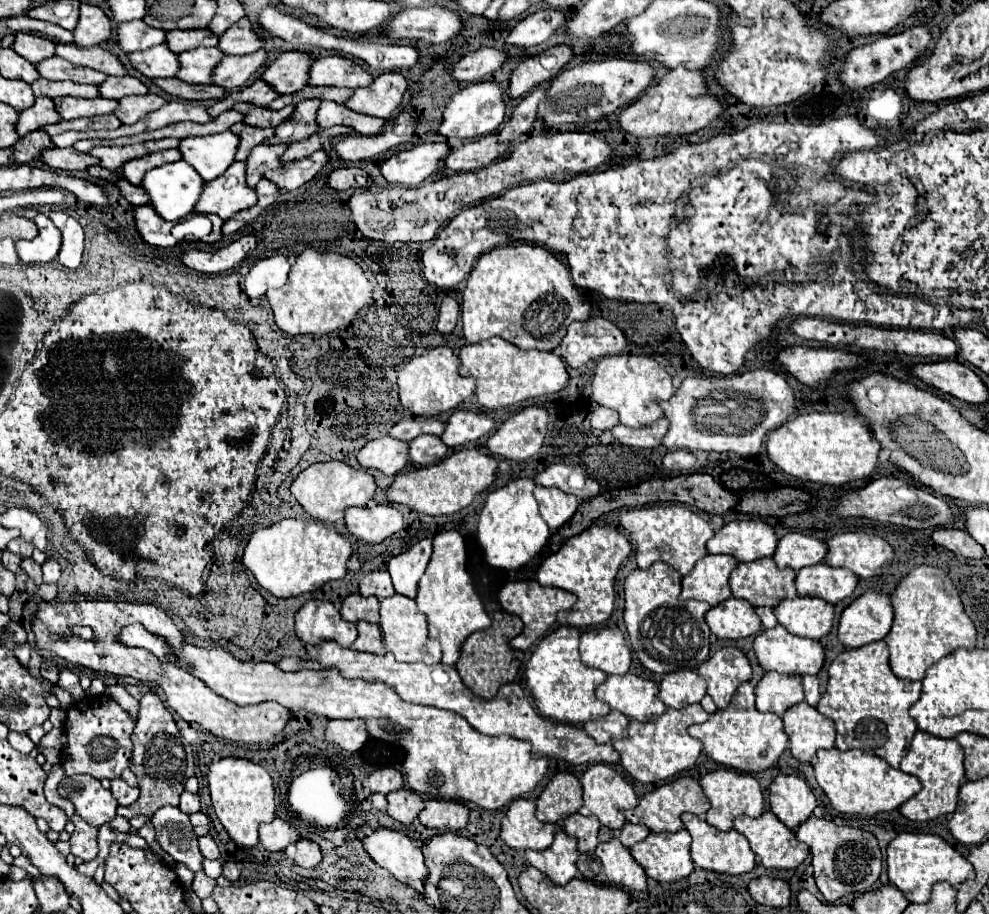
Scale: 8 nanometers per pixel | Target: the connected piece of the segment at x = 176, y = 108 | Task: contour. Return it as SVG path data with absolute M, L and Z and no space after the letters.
M168 101L162 109L148 113L140 121L132 125L122 125L116 131L96 131L96 137L100 139L116 139L116 137L126 137L126 135L136 135L144 131L154 131L162 129L166 125L178 123L178 121L196 121L196 123L208 123L212 117L208 115L206 105L190 103L190 101Z

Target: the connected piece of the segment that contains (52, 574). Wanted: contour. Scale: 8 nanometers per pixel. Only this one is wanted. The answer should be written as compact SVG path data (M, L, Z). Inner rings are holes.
M46 561L42 565L44 569L44 583L56 583L60 577L60 565L56 561Z

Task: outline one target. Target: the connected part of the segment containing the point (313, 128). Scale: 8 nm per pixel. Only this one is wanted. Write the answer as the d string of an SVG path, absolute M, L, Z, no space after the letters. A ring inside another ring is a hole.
M308 99L296 103L296 111L292 117L276 127L274 137L268 143L294 143L312 137L320 127L316 125L316 109L322 101Z

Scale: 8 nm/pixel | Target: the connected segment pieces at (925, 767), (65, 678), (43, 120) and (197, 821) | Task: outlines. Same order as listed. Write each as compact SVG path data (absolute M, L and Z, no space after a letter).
M918 731L912 739L908 755L900 763L900 769L918 777L922 783L922 791L916 793L904 805L900 805L898 811L906 819L912 819L912 821L930 821L930 819L936 819L938 815L952 813L956 809L958 789L964 781L962 761L964 761L964 755L962 755L962 749L960 749L956 739L938 739L930 733Z
M62 669L62 671L60 671L60 681L58 681L58 685L60 685L64 691L68 691L76 701L86 695L86 691L80 687L78 675L72 673L72 671L68 671L68 669Z
M40 97L36 99L36 103L30 107L30 109L24 109L20 113L20 119L16 123L16 129L20 133L20 137L28 135L30 131L36 131L36 129L42 129L44 125L50 125L50 123L56 123L60 121L60 113L56 113L56 105L50 97Z
M194 813L190 815L190 823L194 825L194 833L200 837L200 835L206 835L210 831L210 821L204 813Z

